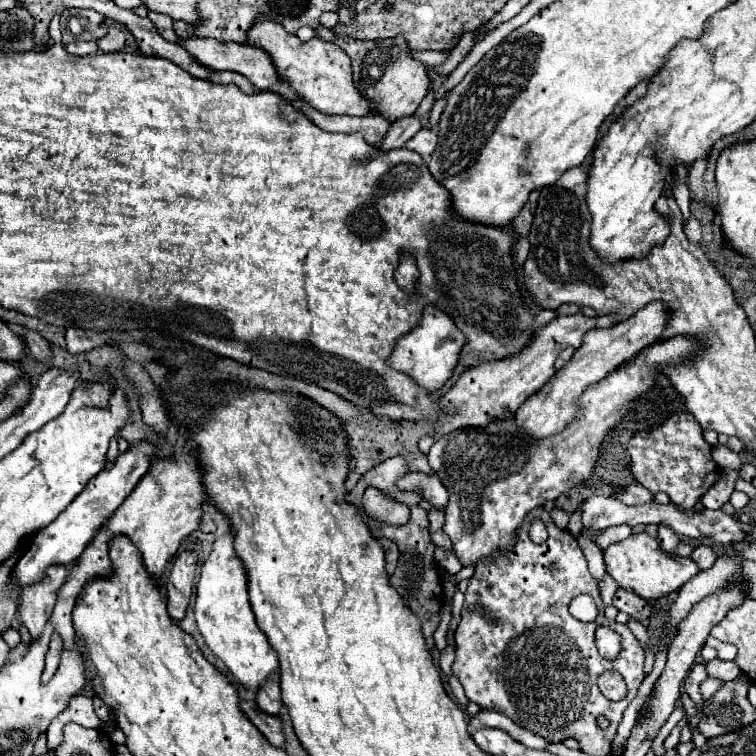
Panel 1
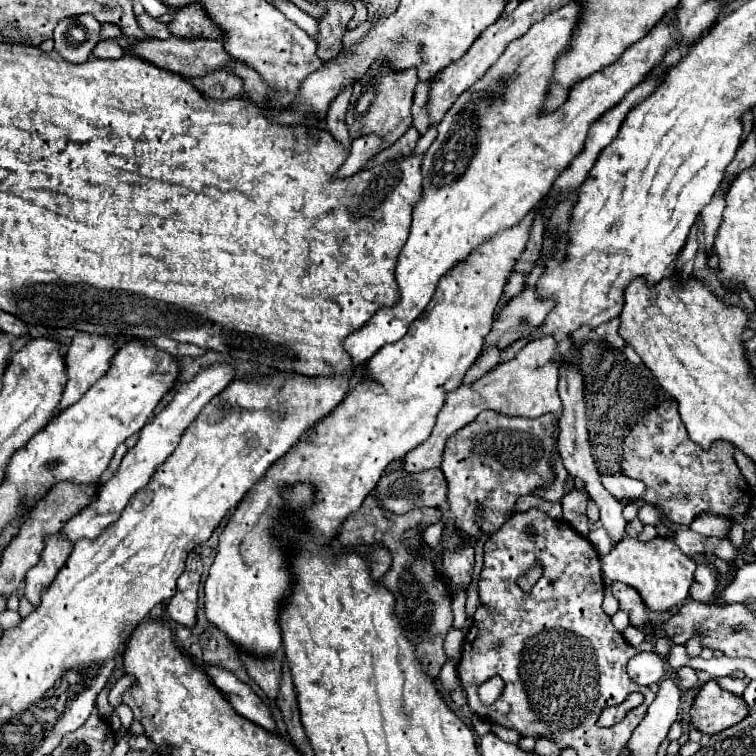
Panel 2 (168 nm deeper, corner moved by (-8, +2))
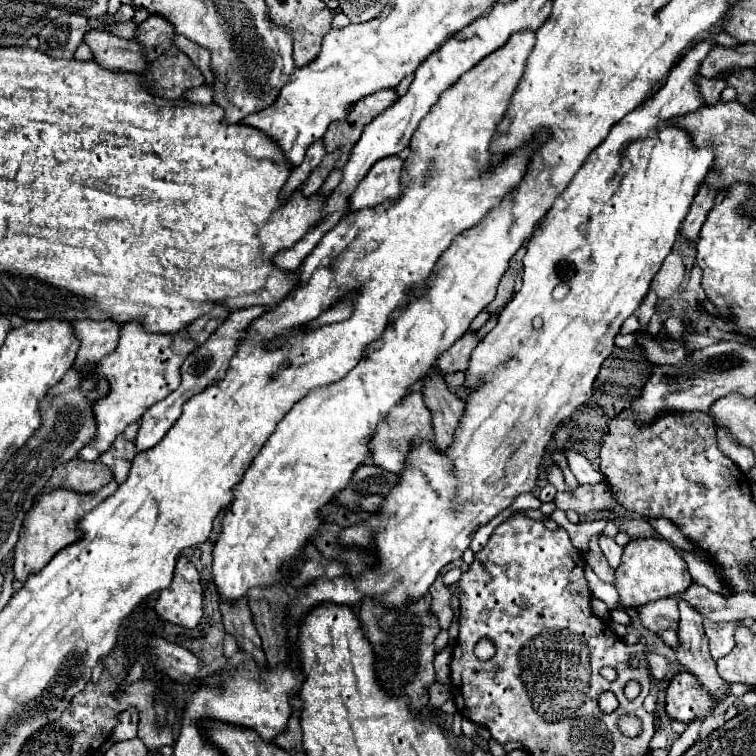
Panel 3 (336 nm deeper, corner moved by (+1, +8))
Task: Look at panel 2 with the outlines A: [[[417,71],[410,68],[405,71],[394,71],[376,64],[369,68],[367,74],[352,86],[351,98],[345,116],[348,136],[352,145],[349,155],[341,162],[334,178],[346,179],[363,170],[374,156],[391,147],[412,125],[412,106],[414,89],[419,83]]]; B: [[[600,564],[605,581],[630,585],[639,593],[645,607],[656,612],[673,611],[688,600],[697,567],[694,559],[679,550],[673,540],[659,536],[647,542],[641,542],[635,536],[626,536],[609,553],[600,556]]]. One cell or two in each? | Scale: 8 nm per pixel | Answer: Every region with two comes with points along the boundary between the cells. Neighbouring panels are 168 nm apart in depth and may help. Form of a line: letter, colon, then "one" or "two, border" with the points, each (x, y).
A: two, border (352, 140), (359, 136), (373, 133), (381, 140), (380, 150)
B: one

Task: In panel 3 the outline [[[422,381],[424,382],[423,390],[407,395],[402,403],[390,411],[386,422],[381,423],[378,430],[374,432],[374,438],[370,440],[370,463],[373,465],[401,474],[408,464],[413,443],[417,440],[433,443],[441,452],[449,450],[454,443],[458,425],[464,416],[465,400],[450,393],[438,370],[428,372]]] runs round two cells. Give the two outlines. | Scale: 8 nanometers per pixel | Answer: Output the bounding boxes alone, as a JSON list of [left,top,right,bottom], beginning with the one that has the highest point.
[[422,370,465,452],[370,391,435,474]]

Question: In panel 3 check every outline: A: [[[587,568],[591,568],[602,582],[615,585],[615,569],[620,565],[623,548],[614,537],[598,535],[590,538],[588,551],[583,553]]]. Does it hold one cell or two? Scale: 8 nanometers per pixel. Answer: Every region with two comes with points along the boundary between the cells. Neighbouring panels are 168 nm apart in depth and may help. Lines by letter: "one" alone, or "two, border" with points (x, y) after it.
A: two, border (597, 536), (597, 545), (606, 562), (614, 569)

